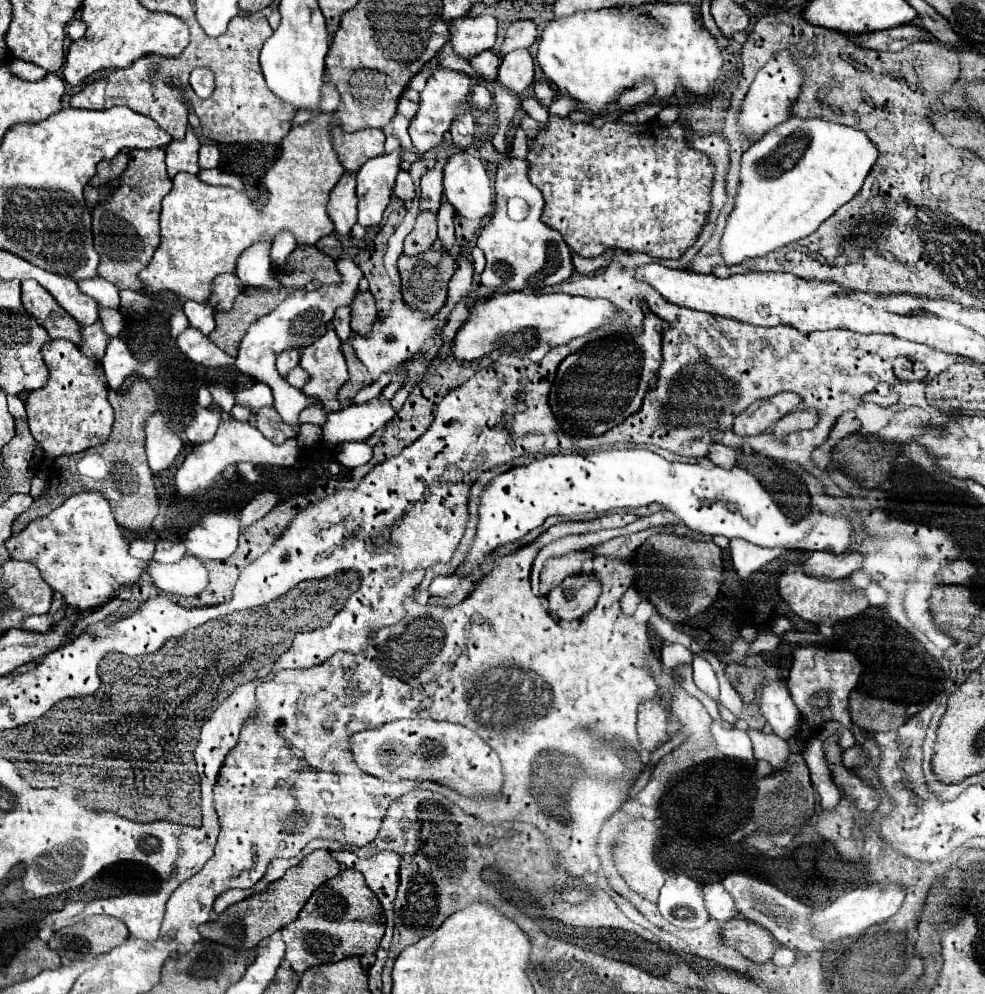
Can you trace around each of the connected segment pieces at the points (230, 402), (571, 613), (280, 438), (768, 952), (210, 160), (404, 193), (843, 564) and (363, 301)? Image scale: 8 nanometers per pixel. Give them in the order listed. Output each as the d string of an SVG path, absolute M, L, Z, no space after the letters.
M209 384L208 389L210 393L212 393L212 397L214 397L214 403L216 403L222 411L230 413L232 407L234 407L234 393L220 384Z
M578 573L566 577L556 589L548 593L550 613L566 621L582 619L596 605L600 593L602 593L602 585L596 579L596 575Z
M262 407L256 413L256 427L274 445L282 445L286 439L298 435L298 429L292 427L292 425L288 425L288 423L284 423L274 407Z
M734 917L722 925L722 939L726 945L754 963L770 961L780 949L780 943L776 943L768 929L744 917Z
M202 145L200 149L200 167L212 169L220 163L220 149L216 145Z
M400 171L398 173L398 179L396 179L396 185L394 185L394 195L402 201L410 201L414 199L414 181L410 177L408 171Z
M818 551L812 553L802 567L808 571L808 575L820 579L844 579L862 567L862 555L856 551L842 553L842 555Z
M358 291L354 295L354 301L350 303L350 309L352 309L352 331L366 335L370 331L372 321L378 317L372 293L370 291Z

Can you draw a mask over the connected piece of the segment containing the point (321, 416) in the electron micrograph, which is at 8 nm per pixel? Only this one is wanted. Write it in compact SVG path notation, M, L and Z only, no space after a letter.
M310 405L310 407L306 407L306 409L300 413L300 425L304 425L304 423L324 425L324 419L326 419L324 409L320 409L320 407L316 407L316 405Z

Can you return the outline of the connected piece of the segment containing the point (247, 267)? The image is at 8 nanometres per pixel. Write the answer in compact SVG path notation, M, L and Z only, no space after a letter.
M266 235L258 239L254 245L250 245L236 261L236 275L242 281L242 285L256 285L256 287L280 287L280 281L272 275L268 253L272 247L272 239Z

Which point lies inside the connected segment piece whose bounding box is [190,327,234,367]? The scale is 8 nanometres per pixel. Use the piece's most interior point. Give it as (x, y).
(203, 351)

